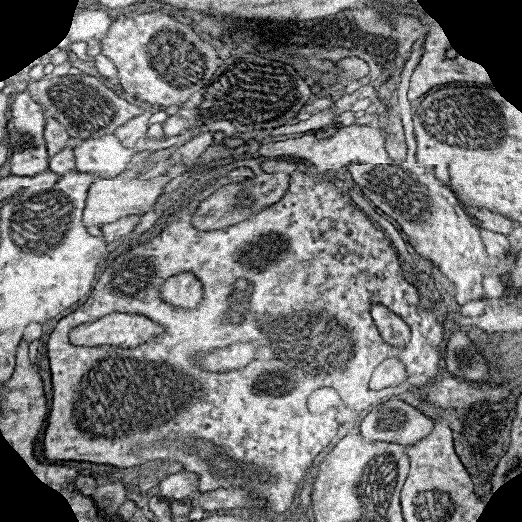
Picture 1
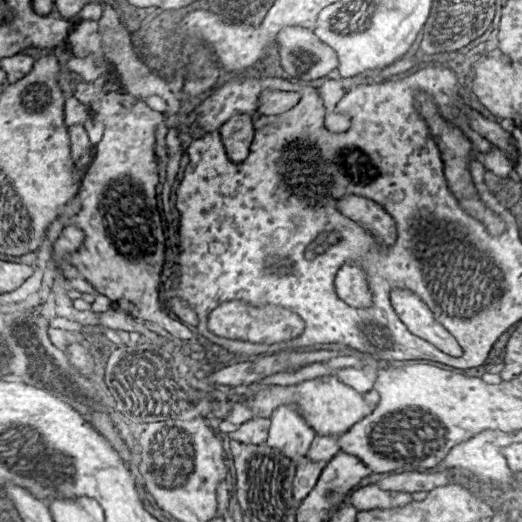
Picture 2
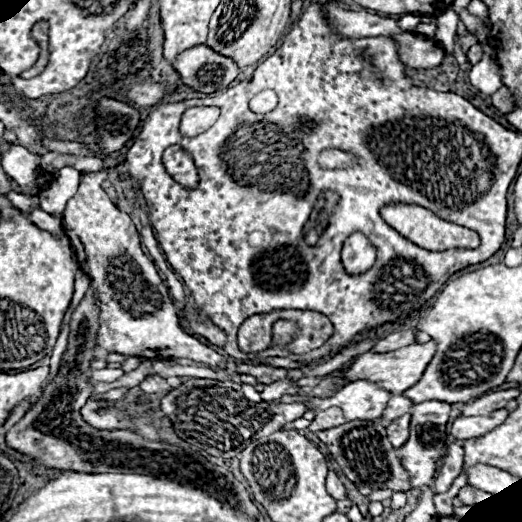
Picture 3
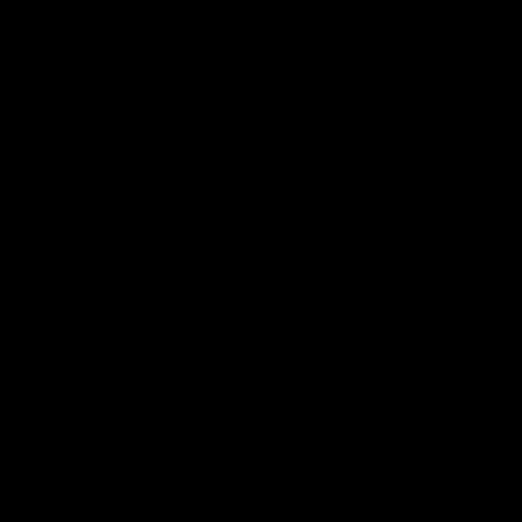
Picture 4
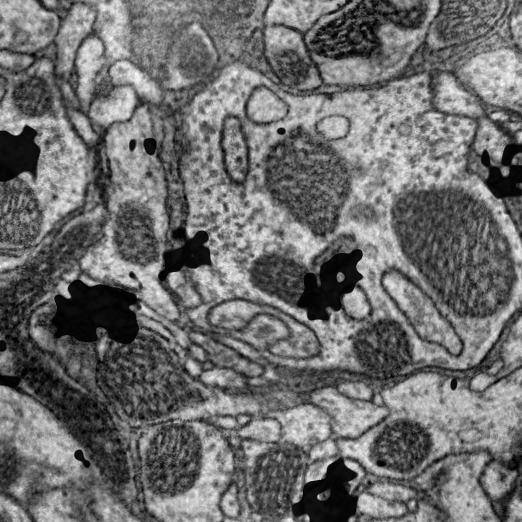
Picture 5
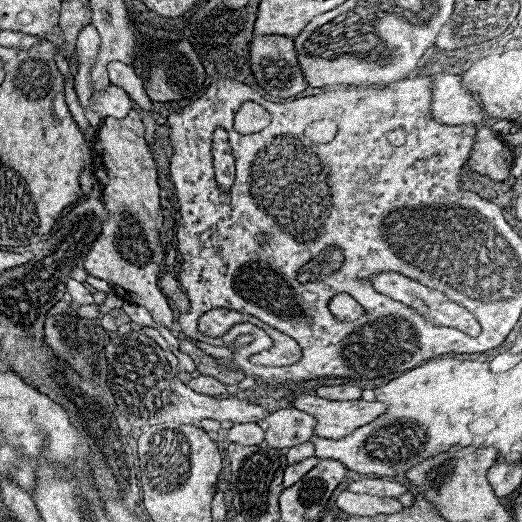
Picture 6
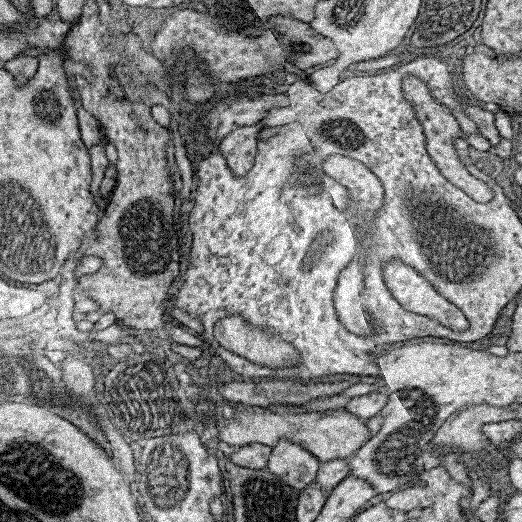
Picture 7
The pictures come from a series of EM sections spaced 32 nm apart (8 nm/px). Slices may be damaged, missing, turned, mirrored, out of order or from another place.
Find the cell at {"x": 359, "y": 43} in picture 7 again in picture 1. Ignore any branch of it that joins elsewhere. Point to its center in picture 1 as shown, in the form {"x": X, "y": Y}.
{"x": 355, "y": 507}

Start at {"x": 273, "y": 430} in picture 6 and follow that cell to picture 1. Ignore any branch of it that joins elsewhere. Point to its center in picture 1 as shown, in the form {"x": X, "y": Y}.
{"x": 102, "y": 156}

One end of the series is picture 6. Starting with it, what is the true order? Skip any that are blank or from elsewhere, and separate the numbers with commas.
6, 5, 3, 1, 2, 7

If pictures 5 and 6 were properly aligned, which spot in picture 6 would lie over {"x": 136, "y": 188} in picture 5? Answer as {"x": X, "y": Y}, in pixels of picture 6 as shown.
{"x": 130, "y": 183}

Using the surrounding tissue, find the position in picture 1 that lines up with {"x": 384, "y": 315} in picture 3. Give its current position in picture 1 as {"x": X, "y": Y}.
{"x": 140, "y": 247}

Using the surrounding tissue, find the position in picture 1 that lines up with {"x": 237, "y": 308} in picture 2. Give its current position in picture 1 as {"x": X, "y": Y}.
{"x": 268, "y": 197}

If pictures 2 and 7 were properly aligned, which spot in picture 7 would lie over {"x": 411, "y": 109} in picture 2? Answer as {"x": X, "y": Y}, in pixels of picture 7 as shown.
{"x": 401, "y": 93}

